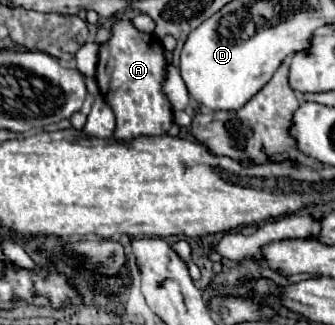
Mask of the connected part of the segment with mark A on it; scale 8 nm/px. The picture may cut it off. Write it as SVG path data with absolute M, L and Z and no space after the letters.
M129 19L115 21L111 27L111 33L113 33L111 39L107 43L103 43L99 49L99 63L97 63L95 77L97 77L97 85L99 85L103 99L107 101L107 105L115 113L117 125L113 131L113 139L129 141L129 139L137 139L137 137L165 135L169 131L169 127L173 125L173 111L171 111L169 101L161 93L161 81L165 79L165 67L167 67L161 41L155 35L149 35L149 33L135 29Z

